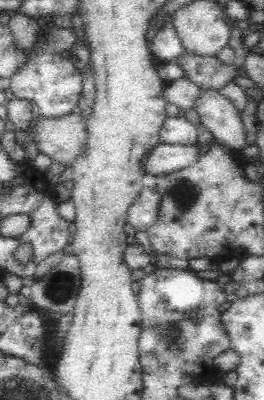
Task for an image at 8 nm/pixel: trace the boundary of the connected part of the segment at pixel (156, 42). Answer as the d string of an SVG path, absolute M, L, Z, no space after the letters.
M170 16L165 17L154 30L149 48L160 63L176 60L177 57L183 55L185 50Z

